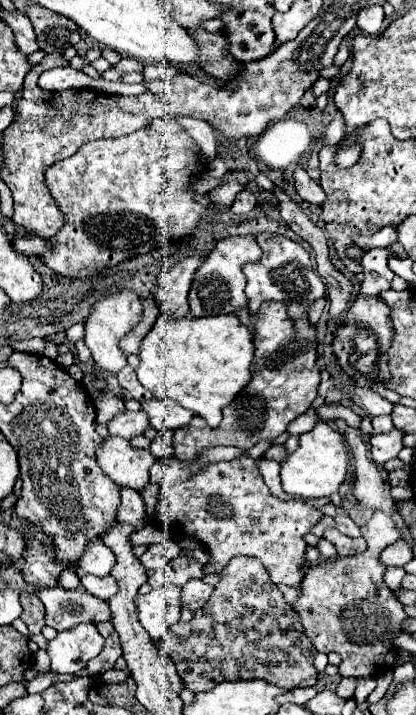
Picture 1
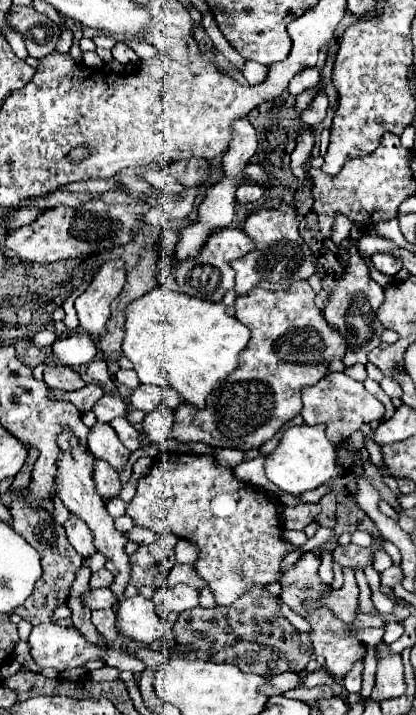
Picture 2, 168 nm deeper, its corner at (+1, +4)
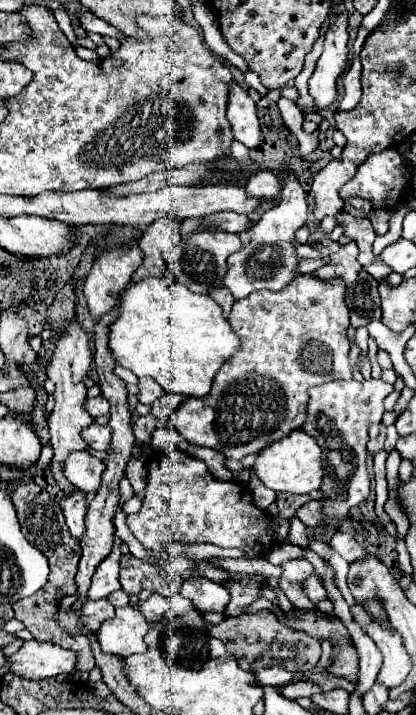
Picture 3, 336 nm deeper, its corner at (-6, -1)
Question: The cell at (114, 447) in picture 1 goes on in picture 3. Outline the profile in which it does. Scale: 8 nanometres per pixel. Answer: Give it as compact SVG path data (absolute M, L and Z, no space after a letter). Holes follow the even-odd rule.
M91 425L83 431L83 437L85 441L91 445L91 449L97 449L97 451L107 451L111 447L111 429L109 425Z

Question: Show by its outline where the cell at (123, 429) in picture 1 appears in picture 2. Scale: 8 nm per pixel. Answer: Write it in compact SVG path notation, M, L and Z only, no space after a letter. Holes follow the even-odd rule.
M104 394L94 406L92 406L92 412L96 414L98 422L110 422L118 416L126 416L126 404L118 398L118 396L112 396L112 394Z

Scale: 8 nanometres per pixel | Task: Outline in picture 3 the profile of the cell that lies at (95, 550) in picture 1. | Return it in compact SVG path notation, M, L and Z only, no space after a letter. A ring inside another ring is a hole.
M75 489L73 495L63 497L61 505L63 505L63 515L65 515L65 521L67 521L71 535L81 541L83 531L85 531L85 513L87 513L85 495L79 489Z

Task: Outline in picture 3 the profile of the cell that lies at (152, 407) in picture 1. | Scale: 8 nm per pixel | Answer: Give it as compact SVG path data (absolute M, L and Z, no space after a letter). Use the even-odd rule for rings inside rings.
M139 379L139 403L143 403L143 405L153 405L165 391L161 389L161 385L159 383L155 383L155 381L151 381L151 379Z

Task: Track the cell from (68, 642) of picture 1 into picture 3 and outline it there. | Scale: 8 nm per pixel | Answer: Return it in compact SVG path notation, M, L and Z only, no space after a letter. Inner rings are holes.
M25 641L17 653L9 657L11 673L27 679L47 679L59 673L73 673L77 665L75 653L49 641Z

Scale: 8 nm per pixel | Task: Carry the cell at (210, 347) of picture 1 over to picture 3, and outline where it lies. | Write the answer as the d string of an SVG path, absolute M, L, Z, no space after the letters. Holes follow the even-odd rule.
M169 273L163 277L149 277L147 281L129 285L119 295L119 303L121 313L109 331L109 345L117 363L125 369L131 369L139 379L155 379L165 391L179 393L183 397L205 397L221 365L231 359L233 353L239 351L239 335L233 333L229 321L221 313L221 307L209 295L189 291Z

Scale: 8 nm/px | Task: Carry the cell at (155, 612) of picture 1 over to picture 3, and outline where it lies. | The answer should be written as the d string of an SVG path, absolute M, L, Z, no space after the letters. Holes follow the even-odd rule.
M127 605L115 609L115 617L101 625L97 637L105 653L129 657L133 653L145 653L149 649L147 643L143 643L143 635L147 635L147 629L151 629L151 625L139 613L139 609Z

